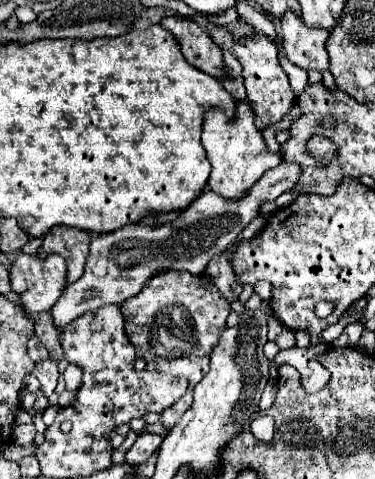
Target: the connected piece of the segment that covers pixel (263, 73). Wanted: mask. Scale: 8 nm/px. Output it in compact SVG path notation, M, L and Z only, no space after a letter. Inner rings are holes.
M193 16L193 20L197 24L203 24L205 26L205 32L223 48L227 48L243 66L243 82L245 82L245 88L247 88L247 100L251 102L251 108L257 116L255 124L259 130L265 130L277 122L281 122L285 118L285 114L293 108L295 104L295 94L291 90L291 84L289 84L289 78L287 74L283 72L283 68L279 66L277 62L277 46L261 32L255 32L251 38L245 38L245 40L239 40L235 42L233 36L221 28L221 26L213 26L205 16Z

